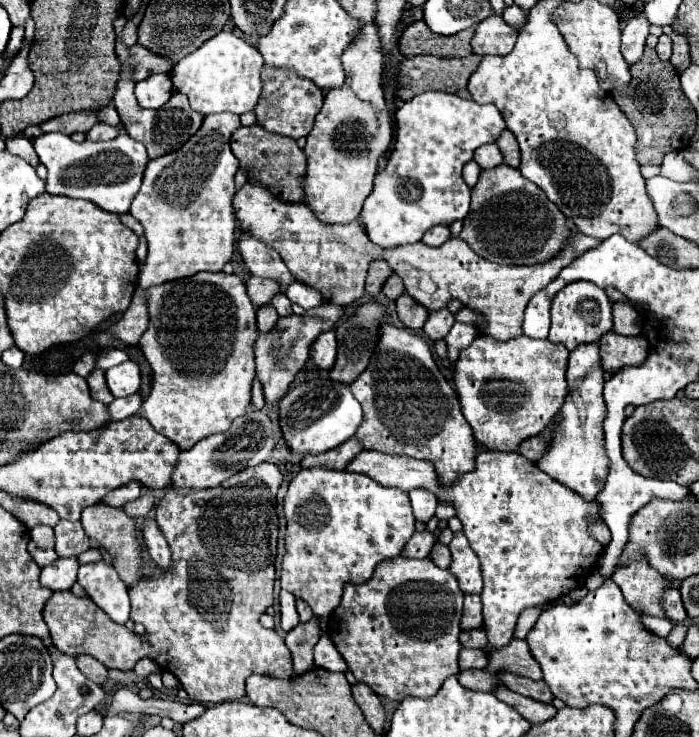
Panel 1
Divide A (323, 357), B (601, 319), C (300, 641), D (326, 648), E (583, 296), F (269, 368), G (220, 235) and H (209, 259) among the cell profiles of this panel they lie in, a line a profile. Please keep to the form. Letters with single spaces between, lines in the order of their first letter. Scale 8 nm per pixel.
A
B E
C
D
F
G H

